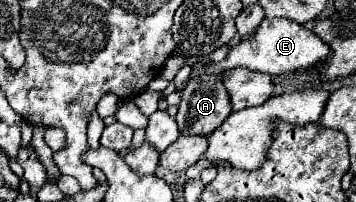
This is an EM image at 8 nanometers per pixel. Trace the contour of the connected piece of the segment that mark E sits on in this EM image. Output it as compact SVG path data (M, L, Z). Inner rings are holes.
M263 19L249 39L241 39L237 45L233 43L225 59L209 65L200 75L218 74L233 67L247 67L249 71L259 71L267 75L281 75L313 67L315 63L321 63L329 55L329 51L331 49L315 33L303 29L299 23L293 23L289 19Z

